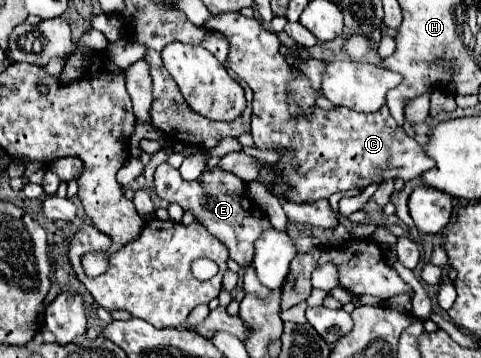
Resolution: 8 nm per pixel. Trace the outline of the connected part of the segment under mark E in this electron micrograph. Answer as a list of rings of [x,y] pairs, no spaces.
[[[160,164],[154,172],[154,192],[158,198],[166,202],[176,202],[184,210],[192,212],[194,218],[222,244],[226,244],[228,254],[232,260],[236,260],[240,266],[252,264],[254,256],[254,240],[260,236],[262,230],[270,228],[268,216],[246,196],[246,184],[222,170],[222,168],[212,168],[202,172],[200,178],[186,182],[178,170],[174,170],[170,164]]]

